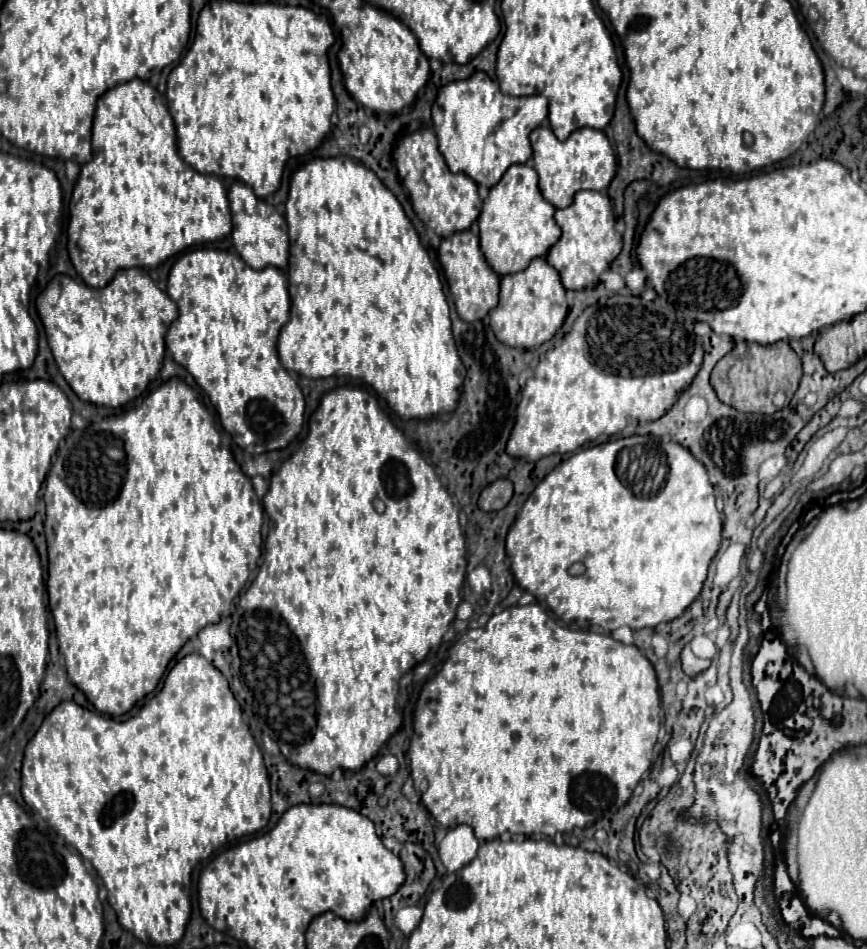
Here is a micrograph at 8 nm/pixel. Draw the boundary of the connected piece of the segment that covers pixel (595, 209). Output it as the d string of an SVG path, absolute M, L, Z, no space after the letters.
M580 190L568 208L556 210L554 218L562 228L562 236L550 248L546 260L558 270L564 288L584 290L586 286L598 284L600 274L610 268L610 264L616 260L616 256L622 250L622 236L614 228L616 218L612 214L610 198L602 192Z

